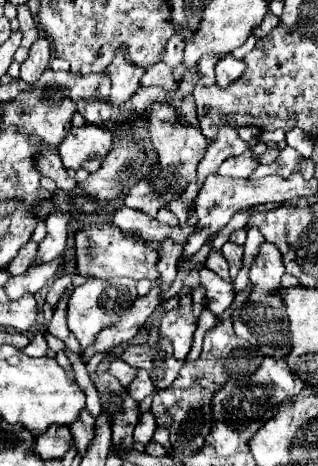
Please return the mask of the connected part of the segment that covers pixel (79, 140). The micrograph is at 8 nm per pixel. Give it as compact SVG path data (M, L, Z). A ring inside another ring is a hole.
M96 124L70 128L68 136L60 144L64 168L84 168L88 172L96 172L112 148L112 136L114 134L108 128Z

